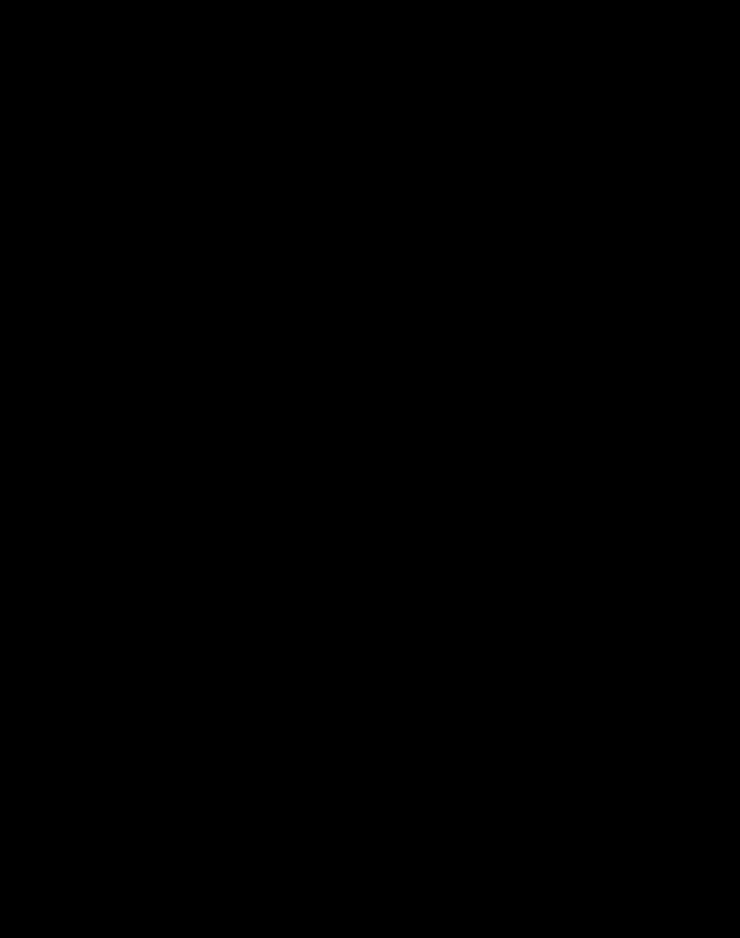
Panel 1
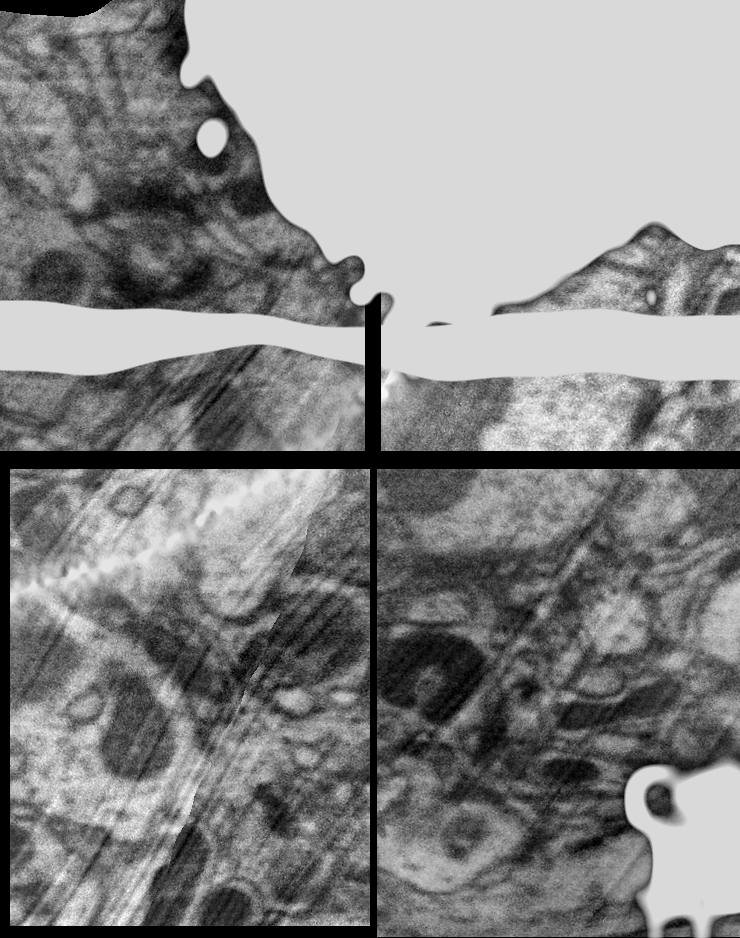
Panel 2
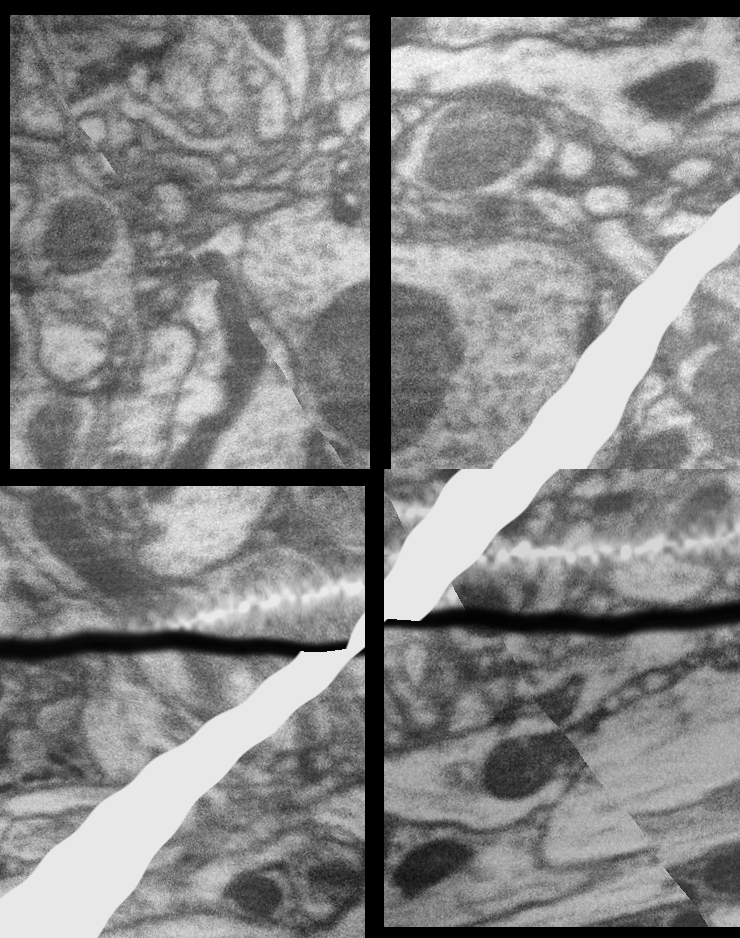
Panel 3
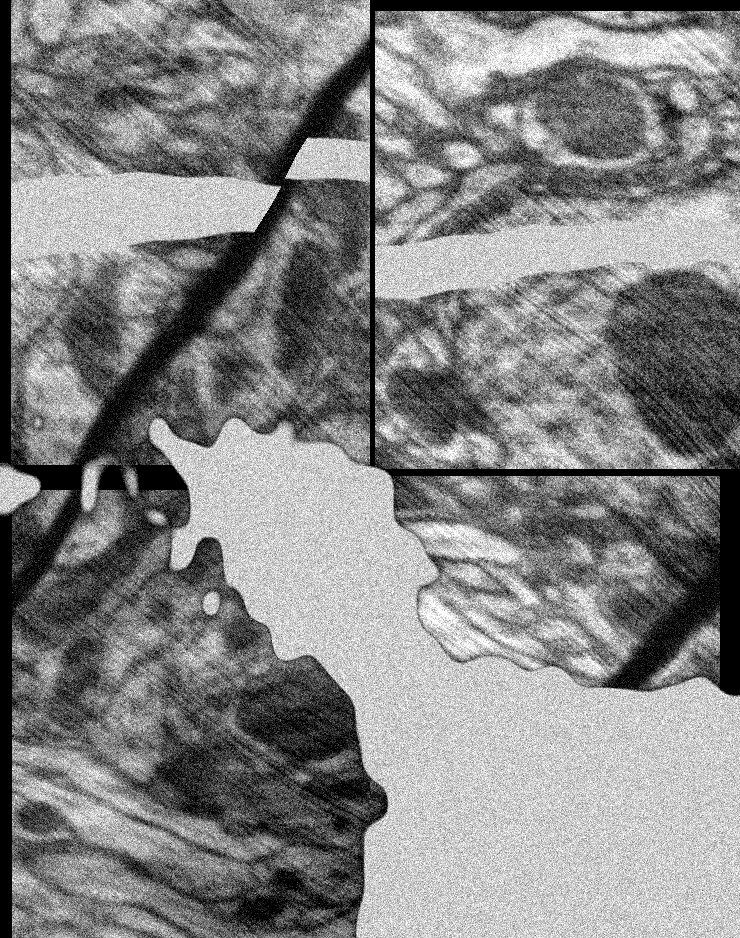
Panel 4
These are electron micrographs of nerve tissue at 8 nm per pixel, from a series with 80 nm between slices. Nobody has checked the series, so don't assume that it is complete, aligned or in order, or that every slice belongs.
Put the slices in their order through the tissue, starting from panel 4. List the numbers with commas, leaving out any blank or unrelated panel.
4, 3, 2

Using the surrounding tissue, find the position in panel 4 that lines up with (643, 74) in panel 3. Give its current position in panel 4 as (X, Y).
(463, 38)

